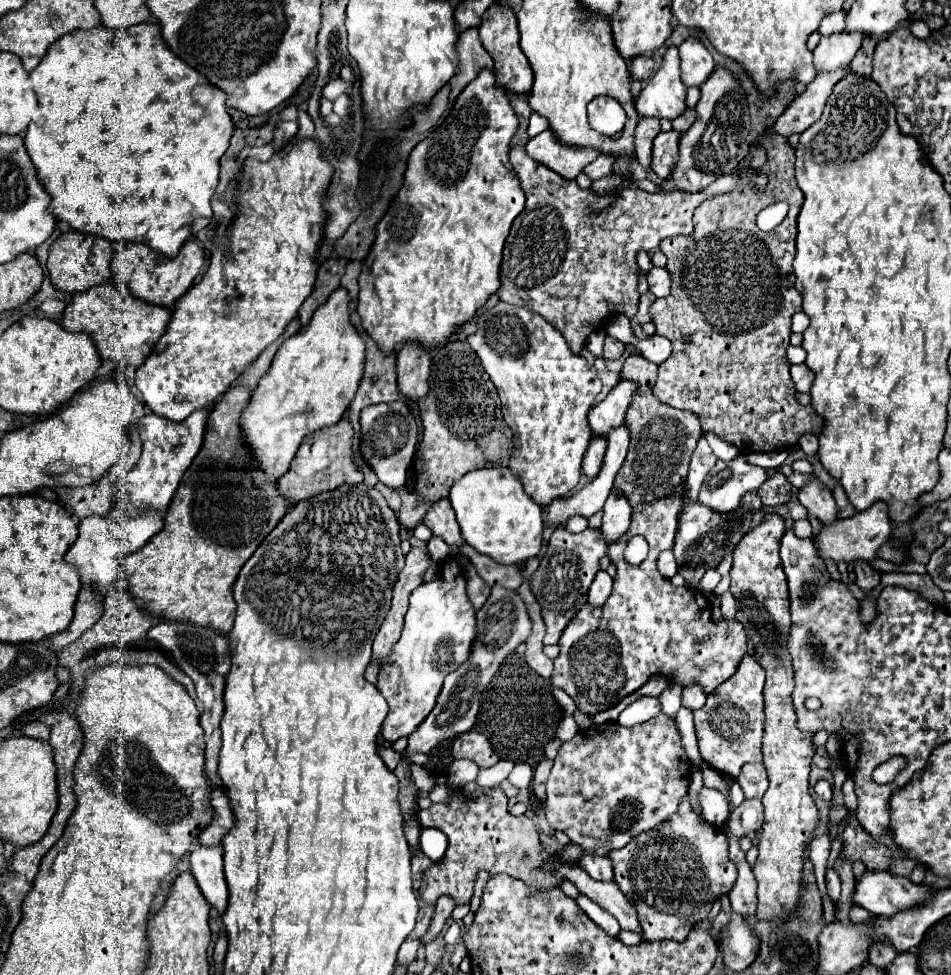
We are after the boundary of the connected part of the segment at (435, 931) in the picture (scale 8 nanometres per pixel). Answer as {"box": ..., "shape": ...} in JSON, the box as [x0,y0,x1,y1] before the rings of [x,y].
{"box":[422,896,454,946],"shape":[[[450,896],[438,898],[438,902],[434,904],[434,912],[432,912],[432,916],[430,916],[430,928],[428,928],[428,932],[424,934],[424,938],[422,938],[422,944],[424,944],[424,946],[436,940],[436,936],[442,932],[442,928],[444,928],[444,924],[446,924],[446,920],[450,918],[452,910],[454,910],[454,900],[452,900]]]}

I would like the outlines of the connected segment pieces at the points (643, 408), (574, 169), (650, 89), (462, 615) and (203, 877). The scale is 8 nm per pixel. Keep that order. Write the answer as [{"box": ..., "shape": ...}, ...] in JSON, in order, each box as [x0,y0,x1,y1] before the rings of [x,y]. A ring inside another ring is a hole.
[{"box":[614,356,702,506],"shape":[[[628,356],[624,362],[620,378],[630,378],[638,382],[638,390],[632,396],[630,408],[626,412],[626,426],[630,428],[630,448],[628,456],[616,476],[614,488],[626,494],[632,506],[640,502],[652,502],[656,498],[662,498],[670,494],[676,486],[684,484],[688,476],[688,464],[692,458],[692,452],[696,448],[698,438],[702,436],[700,420],[698,416],[670,408],[668,404],[662,404],[652,394],[652,382],[656,382],[656,370],[658,366],[644,356]]]},{"box":[526,128,598,180],"shape":[[[550,128],[530,138],[526,150],[536,162],[548,166],[568,180],[574,180],[582,168],[586,168],[586,164],[598,158],[598,154],[590,152],[588,148],[570,148],[570,144],[558,144]]]},{"box":[636,46,686,120],"shape":[[[672,46],[666,50],[662,66],[642,88],[636,100],[636,112],[638,116],[674,120],[686,110],[684,96],[686,96],[686,86],[680,80],[678,48]]]},{"box":[378,556,476,742],"shape":[[[450,556],[440,564],[440,572],[436,580],[420,584],[412,594],[410,594],[410,608],[406,612],[406,624],[402,630],[400,640],[394,644],[390,656],[386,658],[386,664],[382,664],[380,676],[378,676],[378,692],[386,698],[388,702],[388,716],[382,724],[382,736],[388,742],[396,742],[402,736],[410,736],[422,720],[432,712],[434,700],[438,698],[438,692],[442,690],[442,680],[458,668],[458,664],[464,664],[466,658],[470,658],[470,648],[476,636],[476,610],[472,602],[468,600],[466,594],[466,580],[462,574],[462,568],[458,562]]]},{"box":[190,844,228,914],"shape":[[[222,844],[218,848],[202,848],[196,846],[190,852],[190,870],[198,882],[200,892],[220,914],[226,910],[228,904],[228,888],[224,880],[224,866],[222,866]]]}]

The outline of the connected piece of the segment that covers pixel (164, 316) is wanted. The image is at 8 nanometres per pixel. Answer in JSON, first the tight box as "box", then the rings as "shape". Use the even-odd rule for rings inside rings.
{"box":[62,282,170,366],"shape":[[[106,282],[86,292],[74,294],[62,316],[62,326],[68,332],[90,334],[102,360],[112,360],[118,366],[142,366],[146,356],[154,350],[156,342],[166,332],[170,322],[170,310],[144,300],[134,300],[124,286]]]}

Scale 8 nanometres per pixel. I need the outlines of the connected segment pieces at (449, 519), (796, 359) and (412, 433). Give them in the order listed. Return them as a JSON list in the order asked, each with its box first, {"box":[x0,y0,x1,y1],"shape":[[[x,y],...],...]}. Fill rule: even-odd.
[{"box":[424,498,464,550],"shape":[[[442,498],[428,508],[428,512],[424,516],[424,524],[432,530],[434,536],[442,538],[452,550],[456,550],[464,544],[460,526],[456,522],[456,516],[454,516],[454,510],[452,510],[448,498]]]},{"box":[786,346,806,364],"shape":[[[788,346],[786,348],[786,360],[790,364],[804,364],[806,360],[806,350],[802,346]]]},{"box":[360,400,418,488],"shape":[[[396,400],[390,404],[372,404],[362,408],[360,424],[362,424],[360,442],[362,458],[368,462],[368,466],[374,470],[382,484],[390,488],[404,486],[418,444],[418,420],[412,408],[404,400]]]}]

